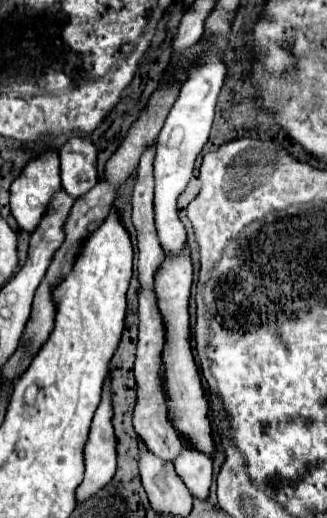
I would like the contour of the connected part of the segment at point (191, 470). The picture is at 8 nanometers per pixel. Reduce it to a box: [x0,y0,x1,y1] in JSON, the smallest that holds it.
[174,449,212,499]

